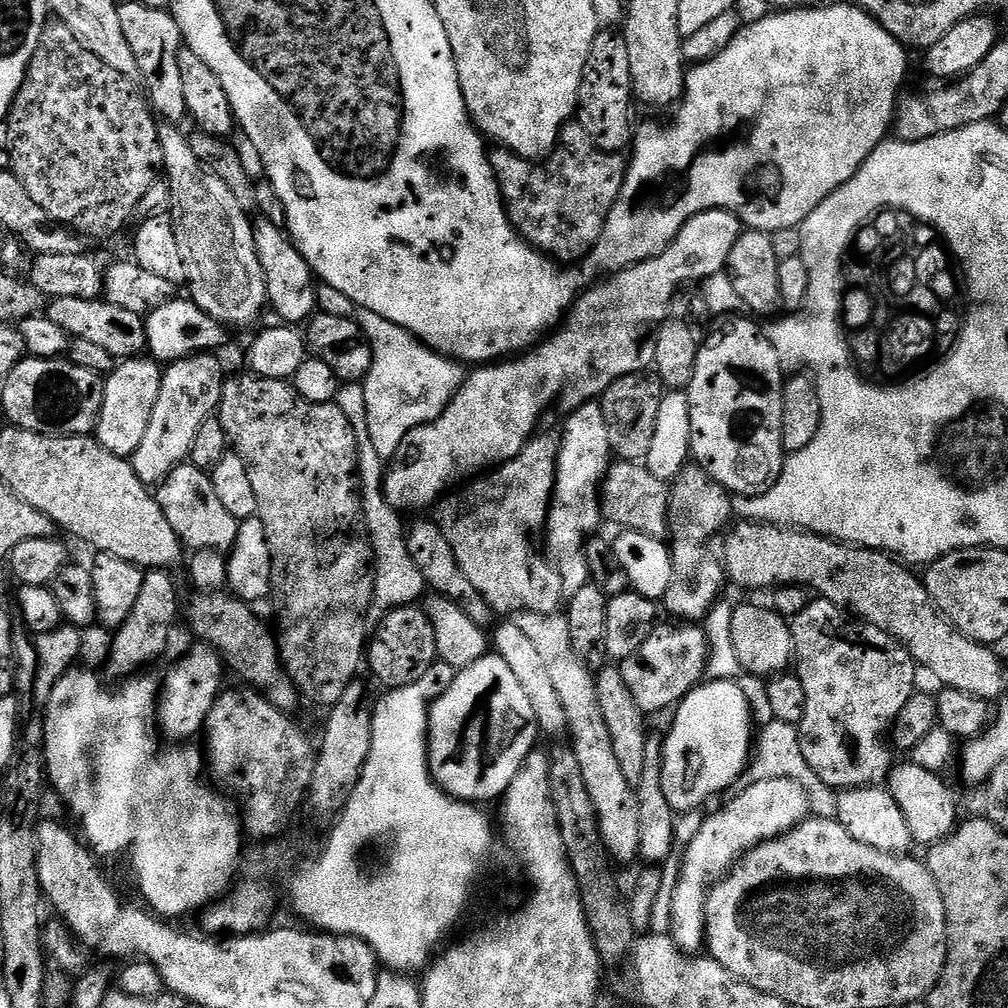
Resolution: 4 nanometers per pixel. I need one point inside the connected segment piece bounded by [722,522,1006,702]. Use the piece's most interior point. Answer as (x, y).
(881, 593)

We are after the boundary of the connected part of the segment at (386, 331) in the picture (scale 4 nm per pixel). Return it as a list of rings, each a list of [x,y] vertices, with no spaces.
[[[364,310],[359,313],[358,319],[364,337],[372,347],[370,368],[362,381],[370,438],[376,449],[392,450],[408,429],[439,416],[466,376],[456,369],[458,364],[455,359],[428,347],[402,326],[382,318],[382,314]]]

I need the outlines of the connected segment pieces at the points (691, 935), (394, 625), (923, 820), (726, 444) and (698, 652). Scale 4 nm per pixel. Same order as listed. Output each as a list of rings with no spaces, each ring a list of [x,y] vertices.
[[[770,779],[766,782],[749,783],[725,808],[717,810],[704,820],[704,825],[692,836],[684,861],[680,864],[680,877],[672,892],[673,943],[685,954],[696,954],[705,947],[704,943],[704,899],[708,890],[728,875],[733,864],[751,848],[767,840],[782,836],[809,815],[808,794],[793,780]]]
[[[405,606],[388,611],[383,620],[375,625],[366,644],[367,671],[369,668],[388,690],[418,682],[418,678],[422,678],[422,674],[426,674],[426,670],[430,670],[437,660],[434,626],[430,626],[430,618],[420,606]]]
[[[911,762],[893,763],[892,771],[888,773],[886,791],[892,796],[898,810],[902,812],[902,818],[905,819],[906,826],[917,845],[934,845],[946,839],[958,827],[956,800],[948,793],[947,786],[939,780],[940,778],[937,773]]]
[[[736,314],[731,318],[721,319],[724,321],[709,334],[708,341],[705,339],[700,345],[700,352],[696,355],[696,365],[694,366],[692,381],[688,384],[686,391],[689,398],[690,434],[692,435],[691,459],[699,467],[703,468],[706,474],[710,474],[710,478],[714,478],[720,485],[727,488],[729,493],[751,498],[760,496],[763,492],[769,492],[774,486],[774,482],[778,482],[778,478],[784,469],[786,453],[784,451],[784,443],[782,442],[782,394],[784,393],[786,376],[778,362],[778,353],[774,350],[772,341],[768,339],[765,329],[763,327],[759,328],[755,324],[755,322],[757,323],[755,319],[752,319],[752,321],[747,320],[747,318],[752,319],[744,314]]]
[[[664,622],[657,623],[656,629],[638,646],[630,658],[619,665],[626,689],[640,711],[664,712],[675,709],[676,705],[705,679],[708,672],[708,636],[700,626],[676,626],[671,628]]]

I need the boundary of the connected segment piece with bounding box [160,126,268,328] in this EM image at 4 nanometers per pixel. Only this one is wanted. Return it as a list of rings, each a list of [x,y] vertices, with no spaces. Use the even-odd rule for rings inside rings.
[[[164,126],[160,128],[160,145],[162,146],[162,154],[164,155],[164,159],[162,161],[162,172],[163,175],[166,177],[167,182],[169,184],[169,205],[170,205],[170,215],[172,218],[172,225],[174,226],[174,238],[178,238],[178,250],[182,250],[182,262],[186,266],[186,274],[188,275],[188,279],[186,281],[186,288],[189,288],[190,291],[190,299],[196,303],[197,306],[202,309],[203,312],[207,313],[207,315],[214,320],[220,321],[223,325],[229,326],[228,324],[237,324],[238,327],[244,328],[247,324],[252,324],[255,322],[256,319],[260,316],[260,311],[263,308],[266,308],[268,304],[268,291],[266,290],[266,278],[262,274],[262,262],[258,262],[258,254],[254,250],[254,234],[252,233],[252,225],[253,221],[251,219],[248,220],[249,213],[242,207],[238,206],[238,198],[234,198],[234,194],[230,194],[230,186],[226,186],[226,182],[222,182],[222,178],[218,178],[218,174],[214,174],[210,171],[203,162],[200,161],[198,158],[198,154],[194,154],[194,150],[190,150],[190,142],[188,141],[187,135],[182,131],[179,132],[179,127],[176,126]]]

